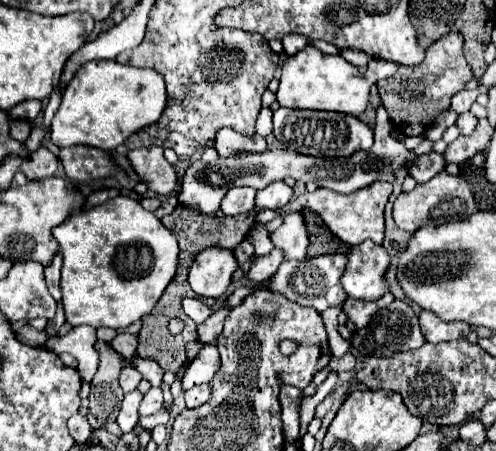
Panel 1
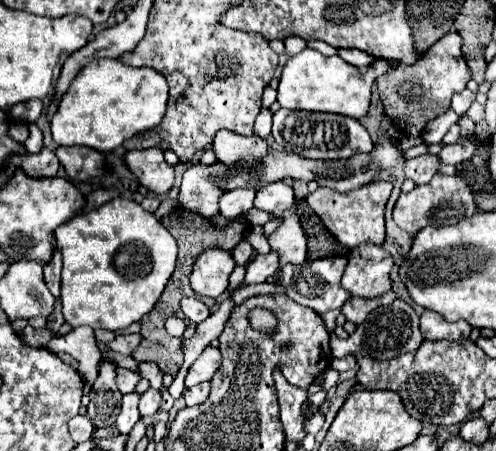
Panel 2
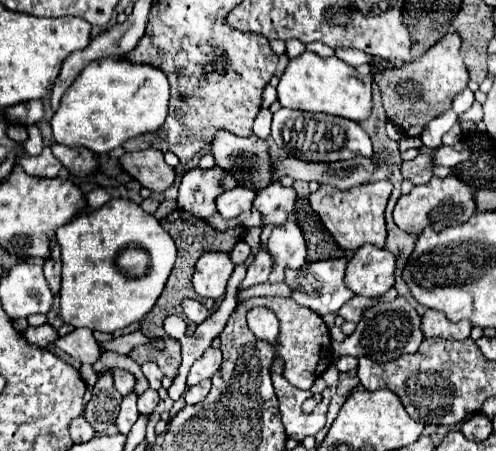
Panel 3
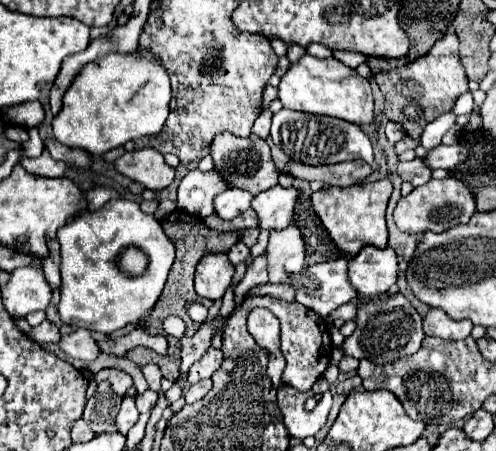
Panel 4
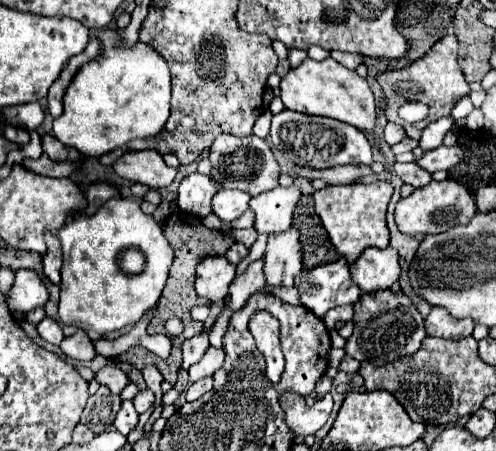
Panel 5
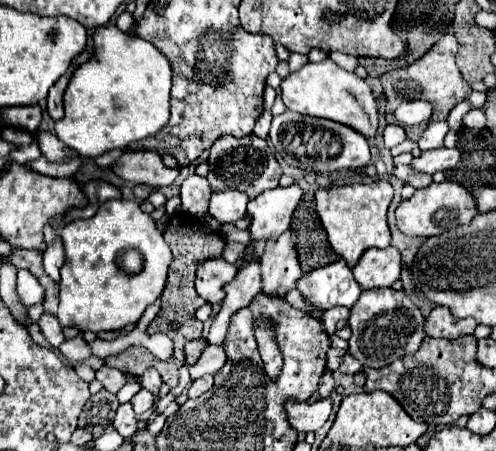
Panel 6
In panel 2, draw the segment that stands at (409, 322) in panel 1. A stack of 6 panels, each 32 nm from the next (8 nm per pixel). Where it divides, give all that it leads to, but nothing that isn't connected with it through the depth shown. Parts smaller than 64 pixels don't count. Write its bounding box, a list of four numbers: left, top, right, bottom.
[330,300,424,360]

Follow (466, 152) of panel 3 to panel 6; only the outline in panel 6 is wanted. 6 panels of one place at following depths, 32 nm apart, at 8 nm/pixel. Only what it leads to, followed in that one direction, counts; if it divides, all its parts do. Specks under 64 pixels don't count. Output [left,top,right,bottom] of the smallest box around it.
[410,148,460,174]

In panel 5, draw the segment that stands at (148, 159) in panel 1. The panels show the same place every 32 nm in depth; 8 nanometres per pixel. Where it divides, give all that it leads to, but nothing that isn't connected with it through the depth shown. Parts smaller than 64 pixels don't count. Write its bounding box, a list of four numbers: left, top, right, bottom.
[114,150,178,190]

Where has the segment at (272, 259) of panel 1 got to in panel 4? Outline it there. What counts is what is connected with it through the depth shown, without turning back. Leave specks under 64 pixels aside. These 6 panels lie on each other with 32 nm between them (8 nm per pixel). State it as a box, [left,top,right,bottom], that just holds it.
[234,254,268,306]

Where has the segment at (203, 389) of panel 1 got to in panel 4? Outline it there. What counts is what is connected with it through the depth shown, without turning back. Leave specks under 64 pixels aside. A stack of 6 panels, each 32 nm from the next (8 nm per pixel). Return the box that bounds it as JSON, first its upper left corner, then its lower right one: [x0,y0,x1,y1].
[184,378,212,404]

